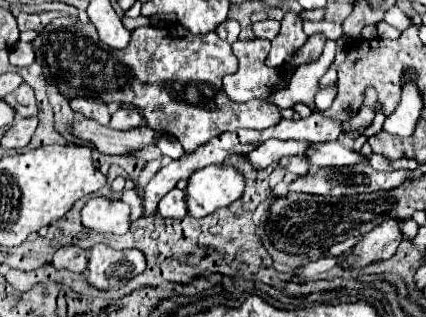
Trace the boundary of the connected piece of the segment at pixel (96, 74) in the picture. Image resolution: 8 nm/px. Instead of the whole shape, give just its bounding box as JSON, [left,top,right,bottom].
[31,18,281,152]

